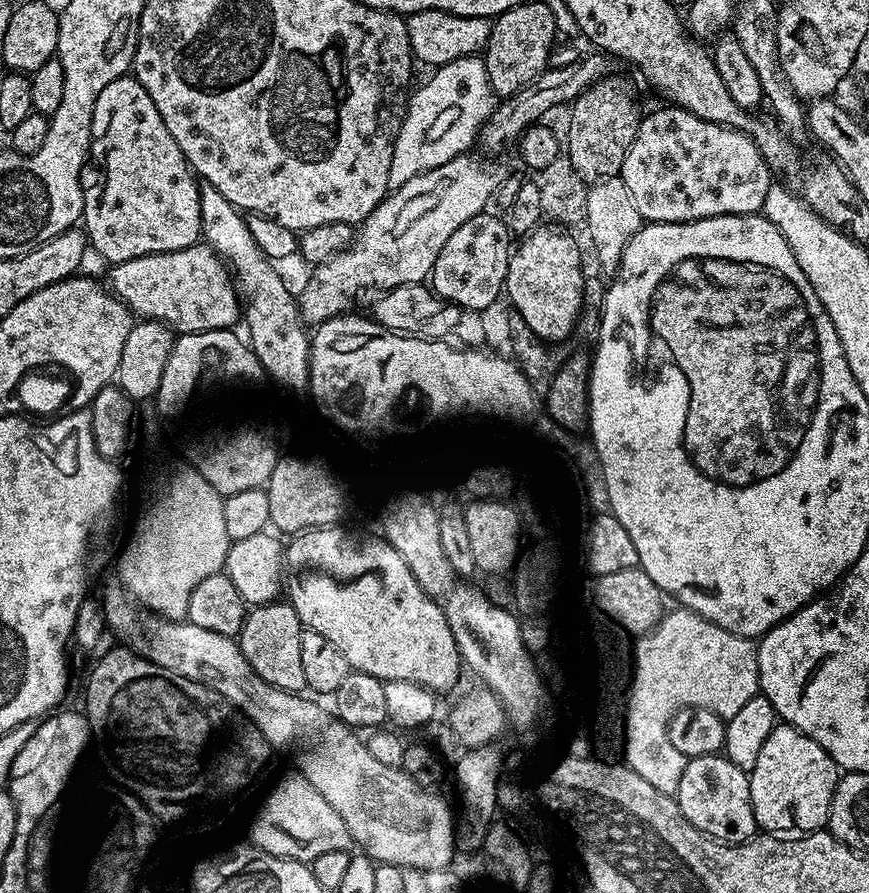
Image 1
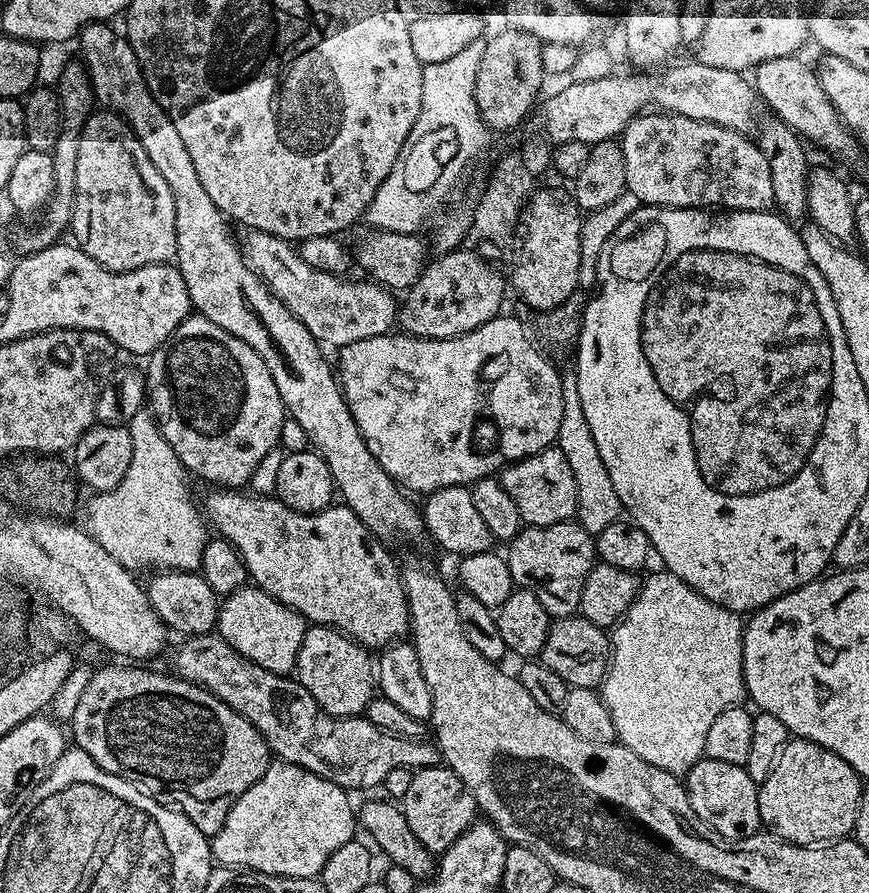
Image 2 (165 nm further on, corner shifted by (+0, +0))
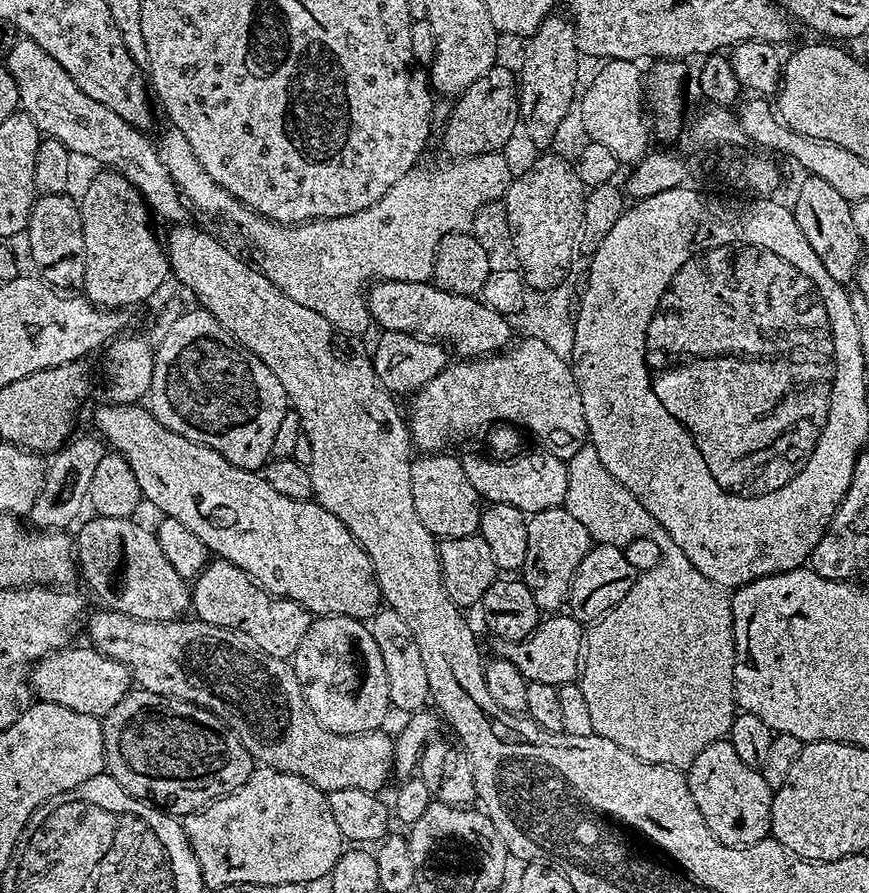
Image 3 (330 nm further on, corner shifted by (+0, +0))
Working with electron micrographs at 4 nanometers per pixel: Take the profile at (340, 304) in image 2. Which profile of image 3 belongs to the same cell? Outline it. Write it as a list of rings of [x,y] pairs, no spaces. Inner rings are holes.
[[[16,38],[16,41],[8,48],[8,61],[6,61],[8,73],[14,78],[19,107],[25,116],[30,117],[36,124],[36,128],[45,137],[62,142],[69,153],[80,156],[89,156],[97,160],[100,166],[105,166],[113,172],[121,172],[130,181],[140,195],[144,197],[144,203],[153,213],[156,212],[168,222],[184,222],[189,219],[189,205],[181,196],[174,178],[162,166],[162,160],[157,145],[146,137],[141,129],[130,126],[114,110],[102,106],[102,102],[94,102],[90,94],[82,94],[78,86],[32,40]]]

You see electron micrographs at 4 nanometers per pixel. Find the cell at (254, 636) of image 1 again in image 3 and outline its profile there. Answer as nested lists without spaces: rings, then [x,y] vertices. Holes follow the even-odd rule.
[[[219,558],[205,564],[191,585],[190,608],[195,619],[210,626],[239,632],[255,648],[287,661],[291,661],[298,646],[302,646],[302,638],[306,638],[306,630],[314,619],[313,613],[307,612],[298,602],[286,600],[282,596],[271,596],[238,566]]]

